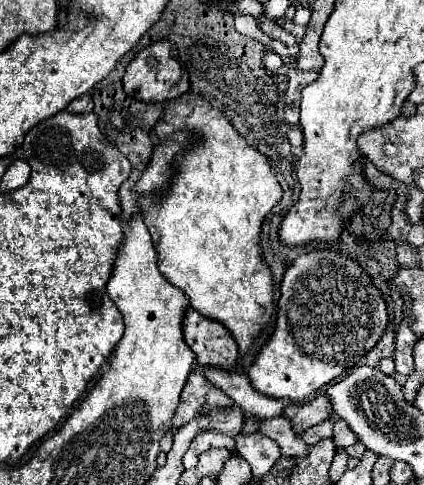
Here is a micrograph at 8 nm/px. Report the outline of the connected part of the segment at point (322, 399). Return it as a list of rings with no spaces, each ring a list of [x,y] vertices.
[[[319,394],[317,398],[313,398],[311,402],[305,402],[305,404],[289,404],[283,410],[283,416],[291,420],[293,432],[301,434],[309,426],[315,426],[317,422],[327,420],[331,416],[331,404],[325,394]]]

